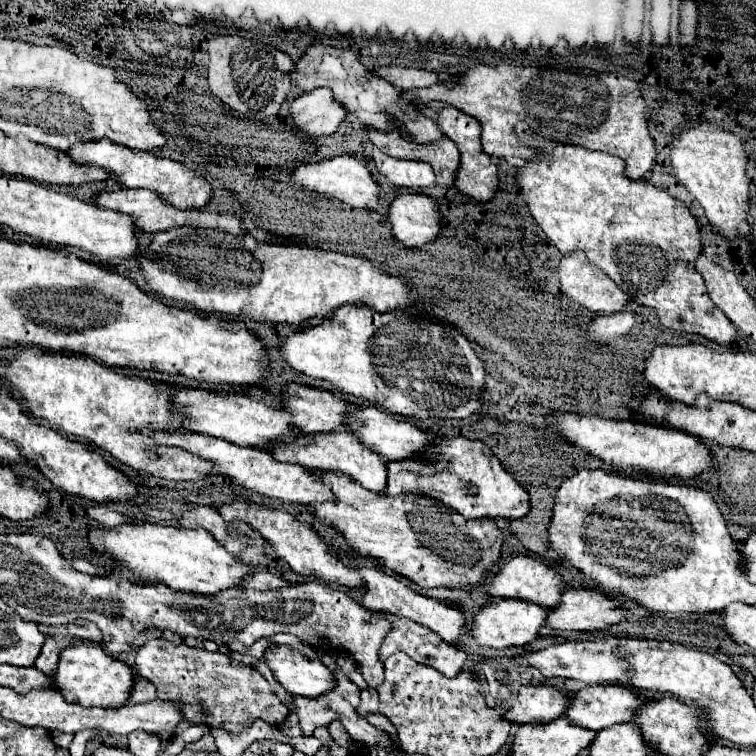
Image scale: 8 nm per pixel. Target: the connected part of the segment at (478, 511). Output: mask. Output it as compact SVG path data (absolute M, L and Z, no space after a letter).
M463 436L447 438L433 446L435 460L425 460L423 456L413 456L407 460L387 462L387 496L397 496L403 492L429 496L447 508L467 516L467 518L521 518L529 510L529 494L517 484L511 474L507 474L497 460L497 456L479 440L469 440Z

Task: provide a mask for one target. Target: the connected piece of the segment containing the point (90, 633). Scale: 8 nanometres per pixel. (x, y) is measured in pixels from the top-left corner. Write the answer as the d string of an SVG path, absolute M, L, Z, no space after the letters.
M91 622L85 624L85 626L77 626L77 624L67 624L66 625L68 633L71 636L77 636L81 640L89 640L93 644L101 644L103 638L101 638L101 630L97 626L93 626Z

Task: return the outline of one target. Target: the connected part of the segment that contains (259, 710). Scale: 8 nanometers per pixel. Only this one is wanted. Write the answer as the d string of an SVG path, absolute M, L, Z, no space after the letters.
M149 640L135 656L135 670L157 686L159 700L179 702L183 720L223 728L229 734L239 734L251 728L253 720L265 720L281 726L289 716L287 706L275 696L269 682L251 666L233 660L219 651L189 648L165 640Z

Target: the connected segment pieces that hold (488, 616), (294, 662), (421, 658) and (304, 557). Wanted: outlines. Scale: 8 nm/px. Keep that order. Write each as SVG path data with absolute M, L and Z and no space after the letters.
M495 600L495 602L483 606L473 616L469 634L479 646L485 646L485 648L501 650L501 648L509 648L509 646L527 646L539 636L539 630L545 624L543 620L545 620L545 610L533 602Z
M271 644L263 660L273 672L273 678L289 692L301 696L321 696L335 686L333 672L319 660L307 658L295 648L283 644Z
M387 614L387 618L393 622L393 630L391 630L389 638L385 638L385 642L381 644L381 658L389 658L395 652L405 652L415 662L439 670L445 678L455 678L463 670L465 660L467 660L467 654L463 650L457 650L453 644L447 644L445 640L441 640L439 634L435 634L433 630L427 630L425 626L421 626L409 618L397 618L391 614Z
M237 500L233 504L221 504L219 506L219 512L221 512L221 516L225 520L243 520L243 522L251 524L255 530L259 530L261 536L271 542L275 554L279 558L287 560L287 564L295 572L299 572L303 576L309 576L309 578L315 576L315 580L323 580L327 584L345 584L345 586L351 586L351 588L363 588L365 586L365 580L359 576L357 570L347 568L345 562L341 562L327 548L327 544L319 538L319 534L311 526L295 520L289 512L261 508L257 504L247 504L247 502L241 502L241 500Z

